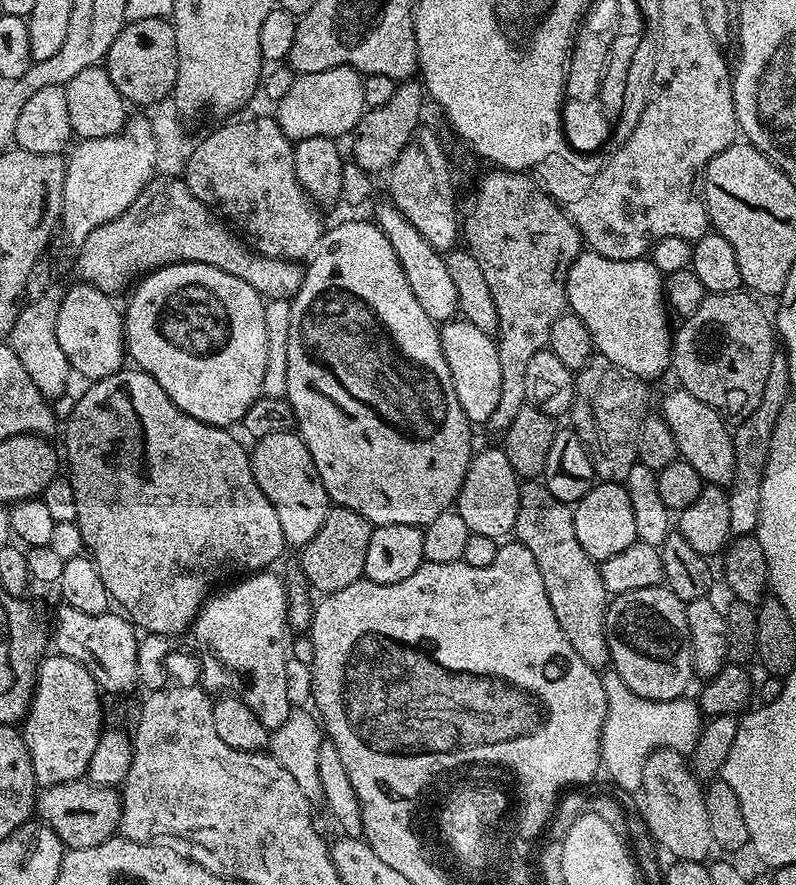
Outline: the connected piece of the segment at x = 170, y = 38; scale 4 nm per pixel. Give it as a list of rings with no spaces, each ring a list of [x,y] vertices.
[[[159,16],[127,21],[118,38],[114,38],[114,46],[110,46],[106,67],[110,82],[118,86],[118,94],[122,94],[129,105],[156,104],[164,99],[167,101],[178,78],[176,27],[172,25],[171,19]]]

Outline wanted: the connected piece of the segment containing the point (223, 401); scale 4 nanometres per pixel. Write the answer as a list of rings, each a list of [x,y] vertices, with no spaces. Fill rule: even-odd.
[[[194,263],[170,264],[141,275],[131,292],[128,308],[126,304],[122,312],[124,342],[131,363],[150,374],[166,390],[174,406],[186,414],[216,428],[239,425],[246,410],[262,395],[262,378],[266,378],[265,297],[242,278],[223,273],[214,266]]]

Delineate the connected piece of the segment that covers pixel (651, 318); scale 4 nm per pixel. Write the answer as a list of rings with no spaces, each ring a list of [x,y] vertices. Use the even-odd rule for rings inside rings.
[[[581,251],[570,266],[566,278],[566,294],[571,315],[582,318],[586,330],[590,330],[592,347],[605,356],[614,366],[645,382],[652,382],[655,376],[669,371],[672,362],[673,325],[668,325],[670,309],[664,295],[665,277],[652,264],[651,259],[615,260],[600,256],[594,251]]]

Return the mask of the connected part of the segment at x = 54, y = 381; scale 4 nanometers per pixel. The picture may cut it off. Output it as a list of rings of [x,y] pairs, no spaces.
[[[54,282],[46,288],[41,298],[27,301],[21,307],[20,314],[8,335],[8,343],[18,354],[24,372],[48,400],[54,400],[54,397],[62,395],[70,378],[72,379],[69,359],[57,342],[58,312],[61,310],[62,298],[65,297],[67,289],[66,284]]]

